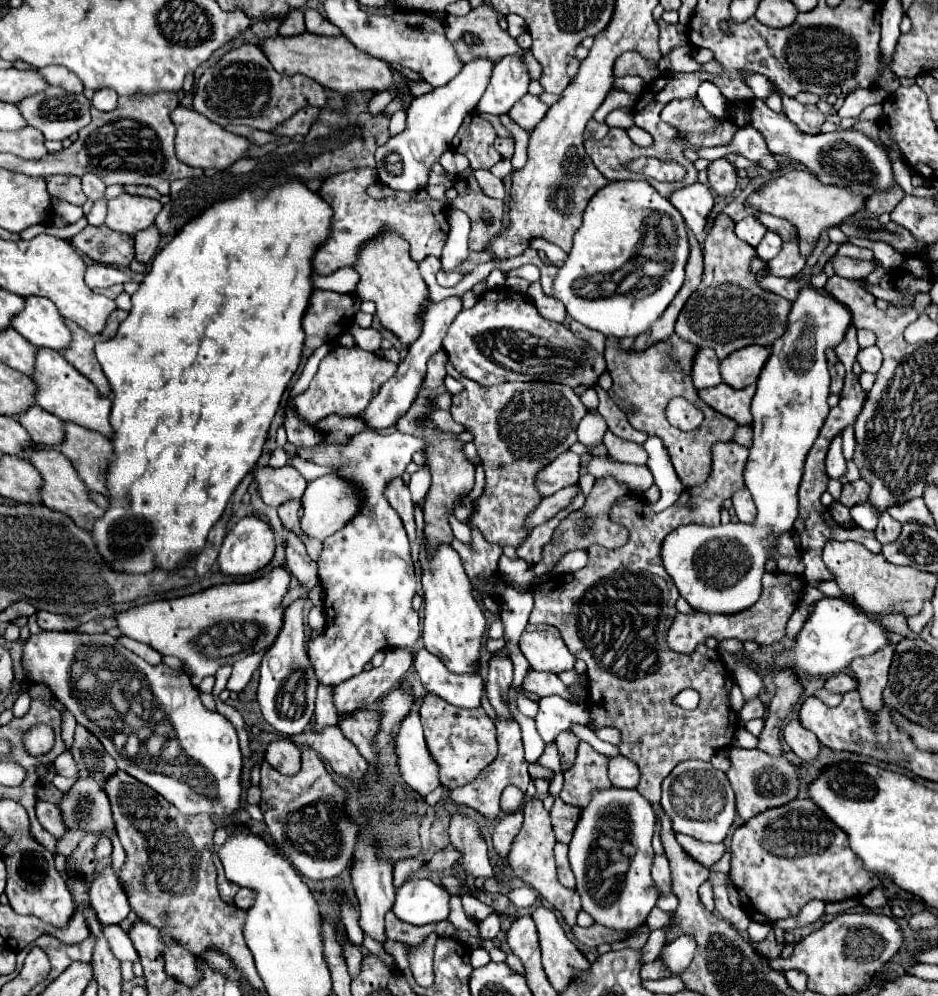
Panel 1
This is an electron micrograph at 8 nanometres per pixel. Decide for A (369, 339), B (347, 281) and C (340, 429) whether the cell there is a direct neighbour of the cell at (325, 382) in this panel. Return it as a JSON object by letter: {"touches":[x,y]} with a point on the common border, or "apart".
{"A":{"touches":[364,349]},"B":"apart","C":{"touches":[337,413]}}

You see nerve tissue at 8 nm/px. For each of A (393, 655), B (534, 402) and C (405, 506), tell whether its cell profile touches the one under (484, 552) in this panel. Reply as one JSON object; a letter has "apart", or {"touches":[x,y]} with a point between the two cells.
{"A":"apart","B":{"touches":[484,536]},"C":"apart"}

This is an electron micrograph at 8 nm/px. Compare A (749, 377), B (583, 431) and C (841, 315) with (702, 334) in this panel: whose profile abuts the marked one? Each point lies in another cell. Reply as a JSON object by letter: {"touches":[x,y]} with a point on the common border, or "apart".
{"A":{"touches":[744,347]},"B":"apart","C":{"touches":[786,327]}}

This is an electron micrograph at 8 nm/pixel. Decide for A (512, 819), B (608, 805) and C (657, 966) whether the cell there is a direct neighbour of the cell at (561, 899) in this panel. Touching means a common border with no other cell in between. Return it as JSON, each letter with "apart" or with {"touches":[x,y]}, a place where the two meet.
{"A":{"touches":[518,832]},"B":{"touches":[580,898]},"C":"apart"}

